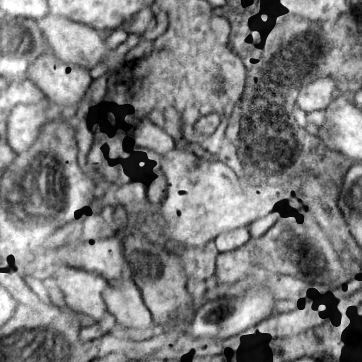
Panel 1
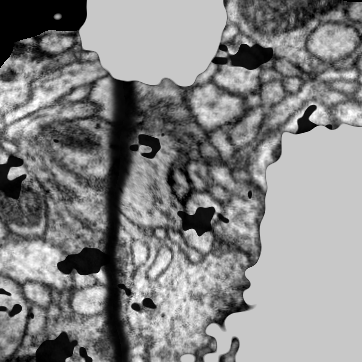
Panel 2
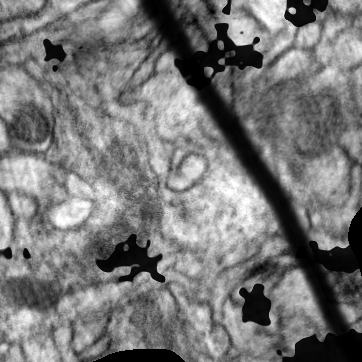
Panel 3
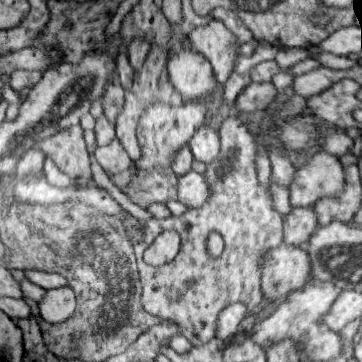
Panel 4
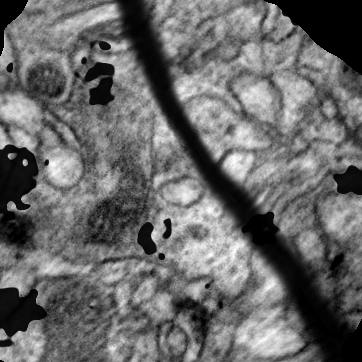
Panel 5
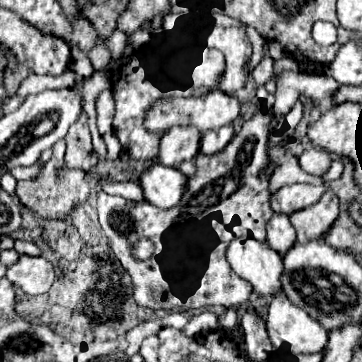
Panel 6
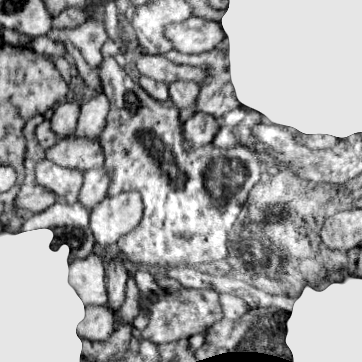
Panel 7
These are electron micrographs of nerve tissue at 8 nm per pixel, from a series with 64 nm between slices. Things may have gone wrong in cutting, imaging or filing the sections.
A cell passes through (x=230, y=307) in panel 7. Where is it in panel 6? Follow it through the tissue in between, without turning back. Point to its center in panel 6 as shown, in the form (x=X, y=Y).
(x=150, y=350)

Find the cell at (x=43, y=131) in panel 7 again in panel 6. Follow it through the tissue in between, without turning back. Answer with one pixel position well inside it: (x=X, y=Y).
(x=335, y=172)

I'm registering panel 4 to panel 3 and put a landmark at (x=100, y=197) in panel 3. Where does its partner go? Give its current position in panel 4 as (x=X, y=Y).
(x=79, y=285)

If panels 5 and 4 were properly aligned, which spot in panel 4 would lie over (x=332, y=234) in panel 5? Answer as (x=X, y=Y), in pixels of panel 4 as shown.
(x=338, y=121)

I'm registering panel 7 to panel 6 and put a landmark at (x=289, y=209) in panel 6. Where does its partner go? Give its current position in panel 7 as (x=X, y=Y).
(x=81, y=173)

